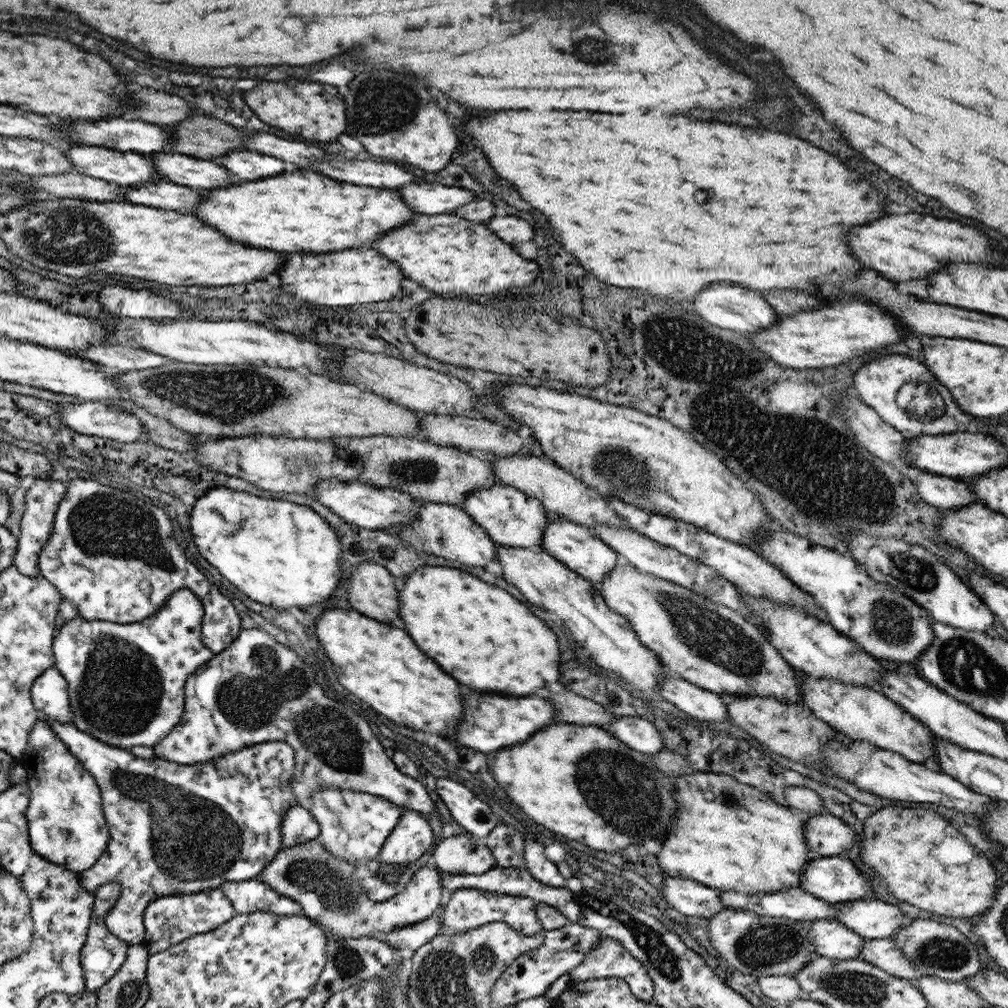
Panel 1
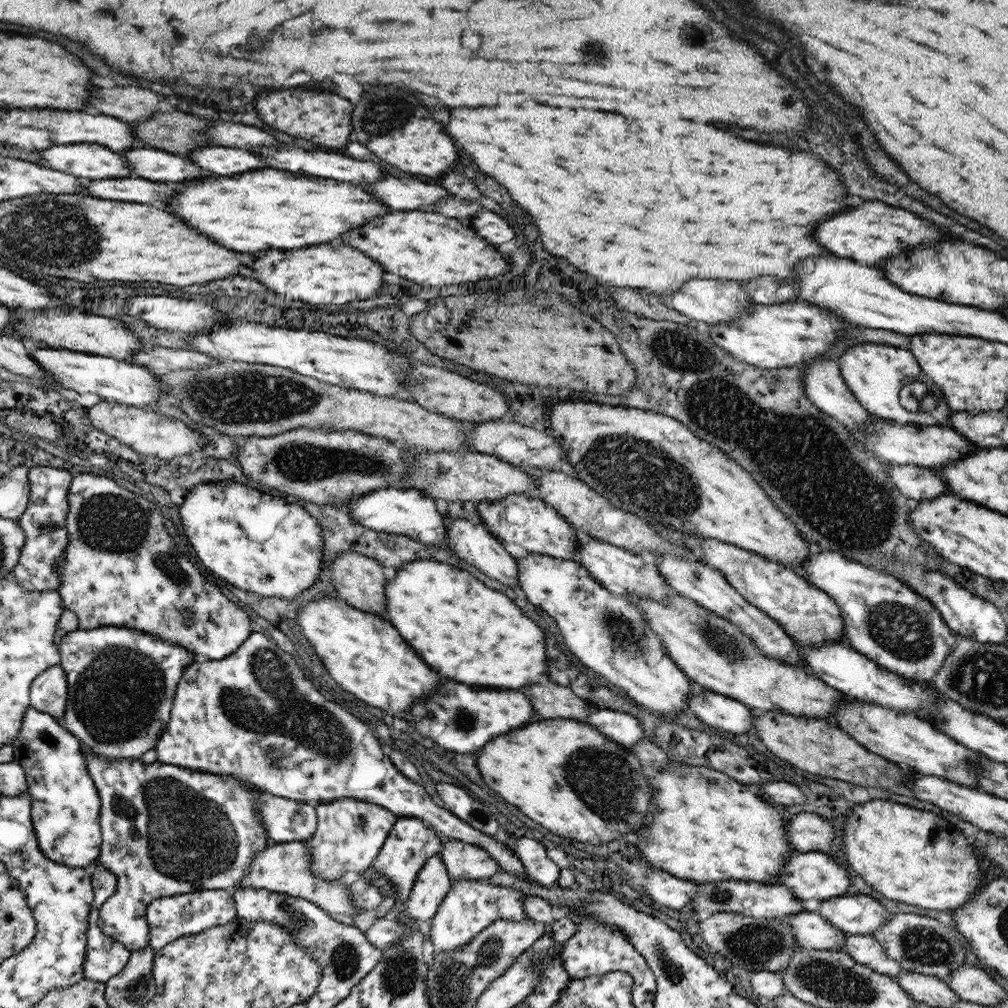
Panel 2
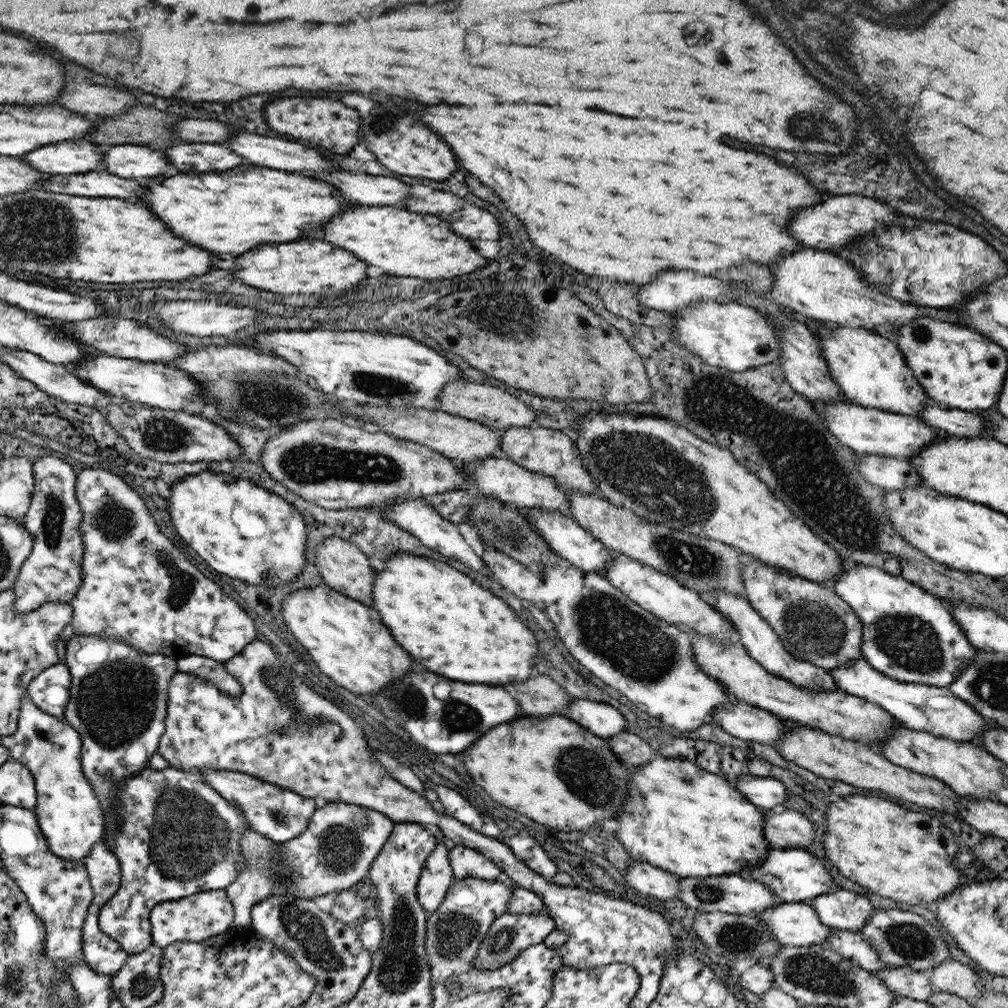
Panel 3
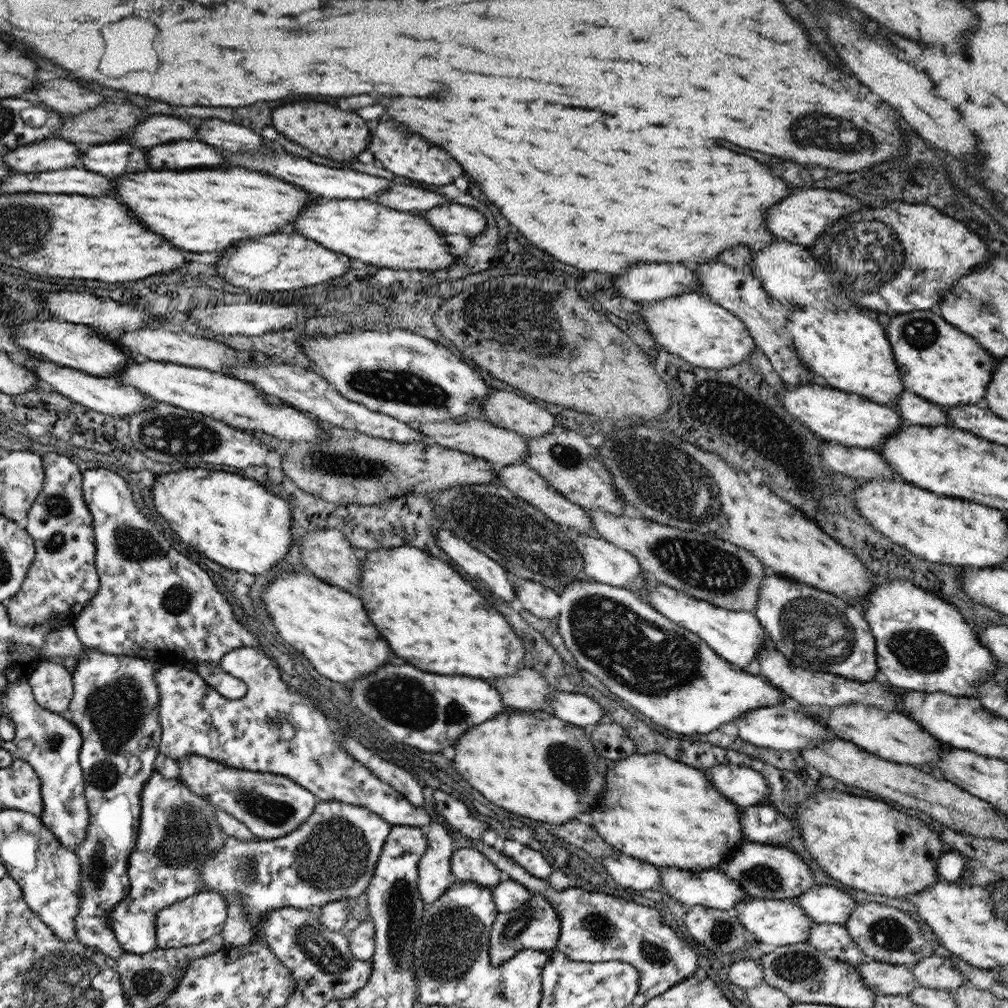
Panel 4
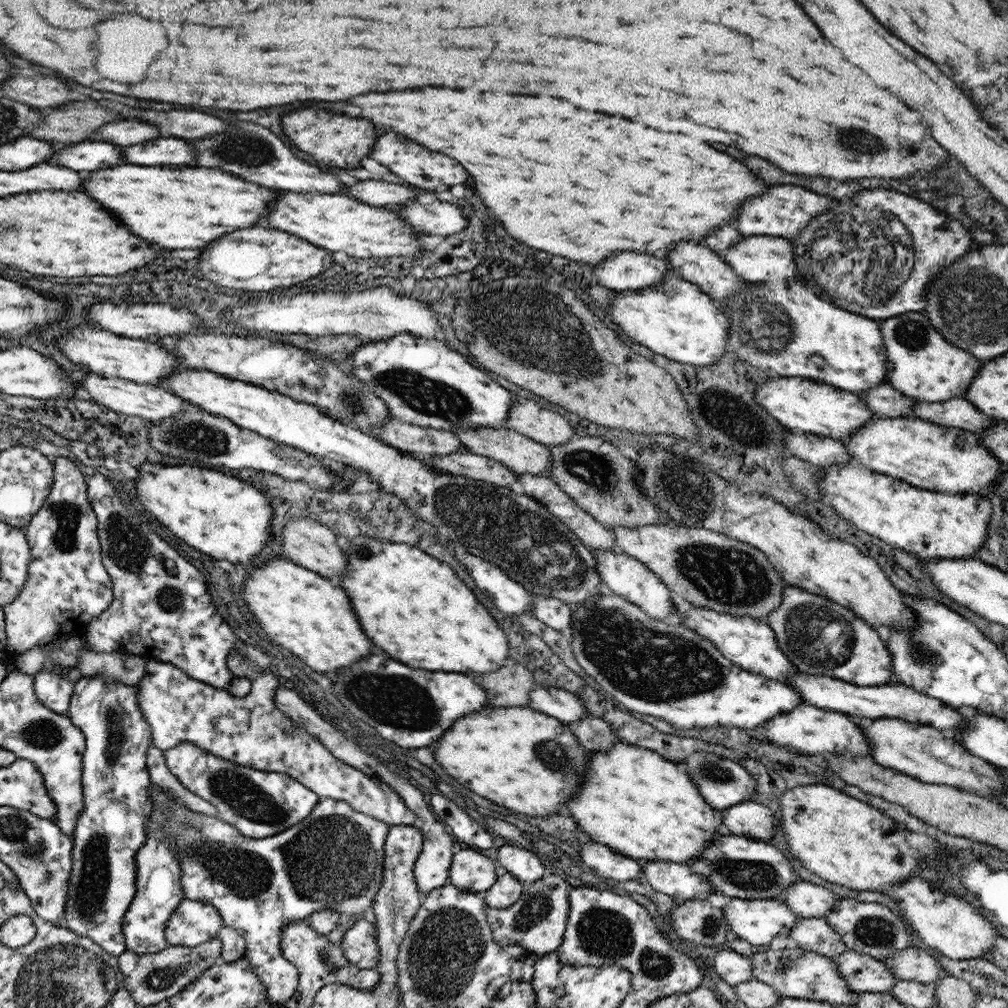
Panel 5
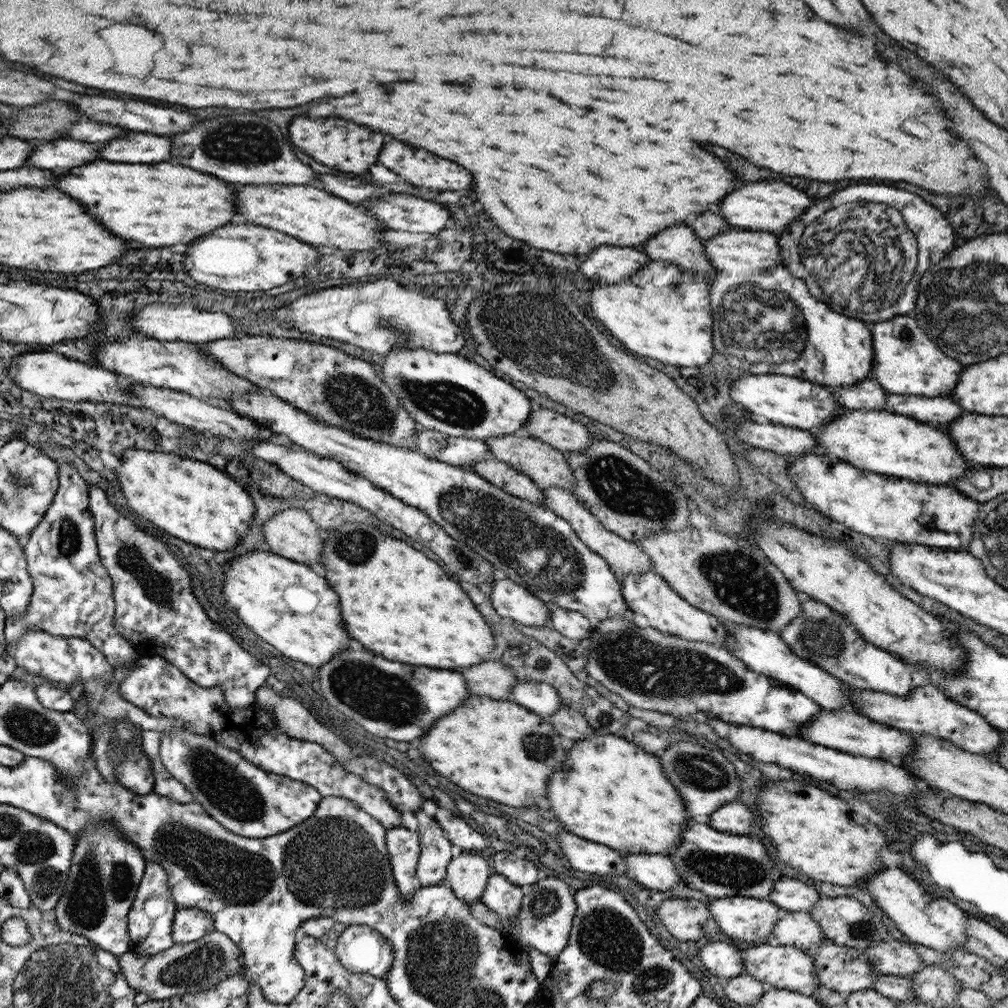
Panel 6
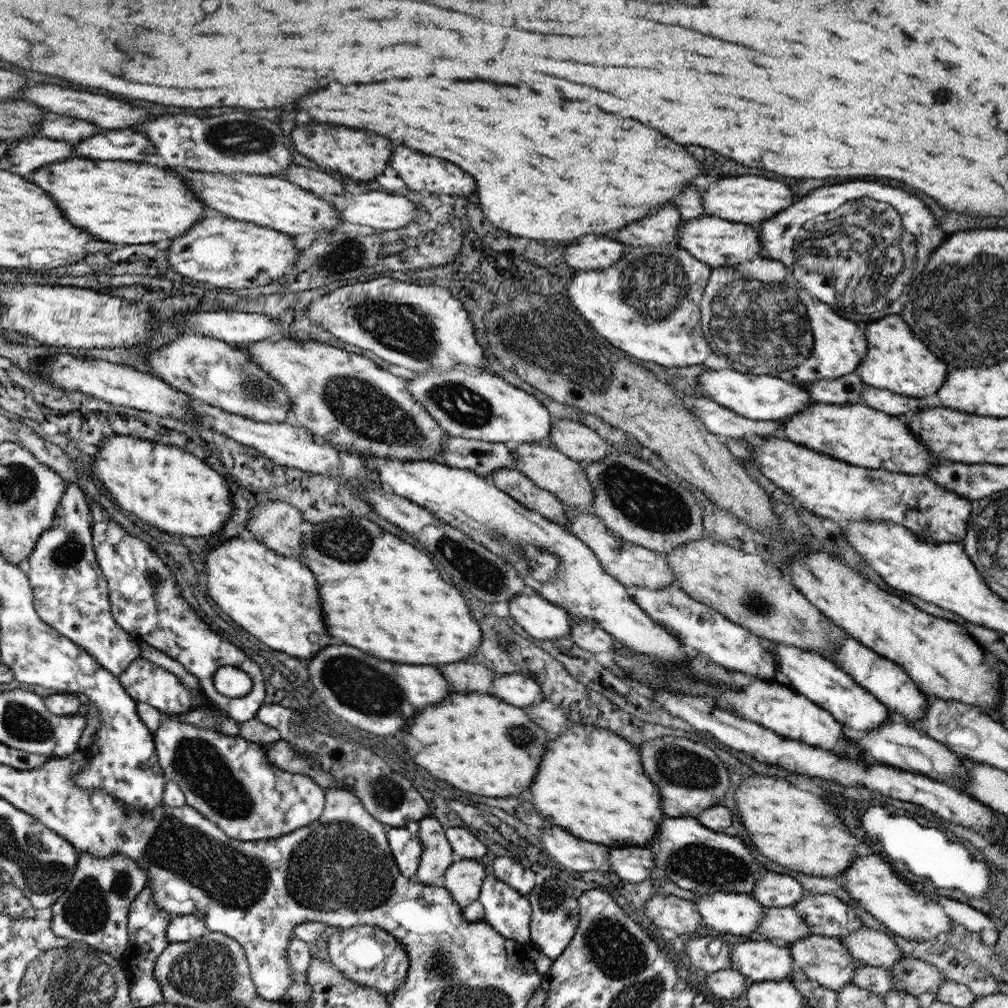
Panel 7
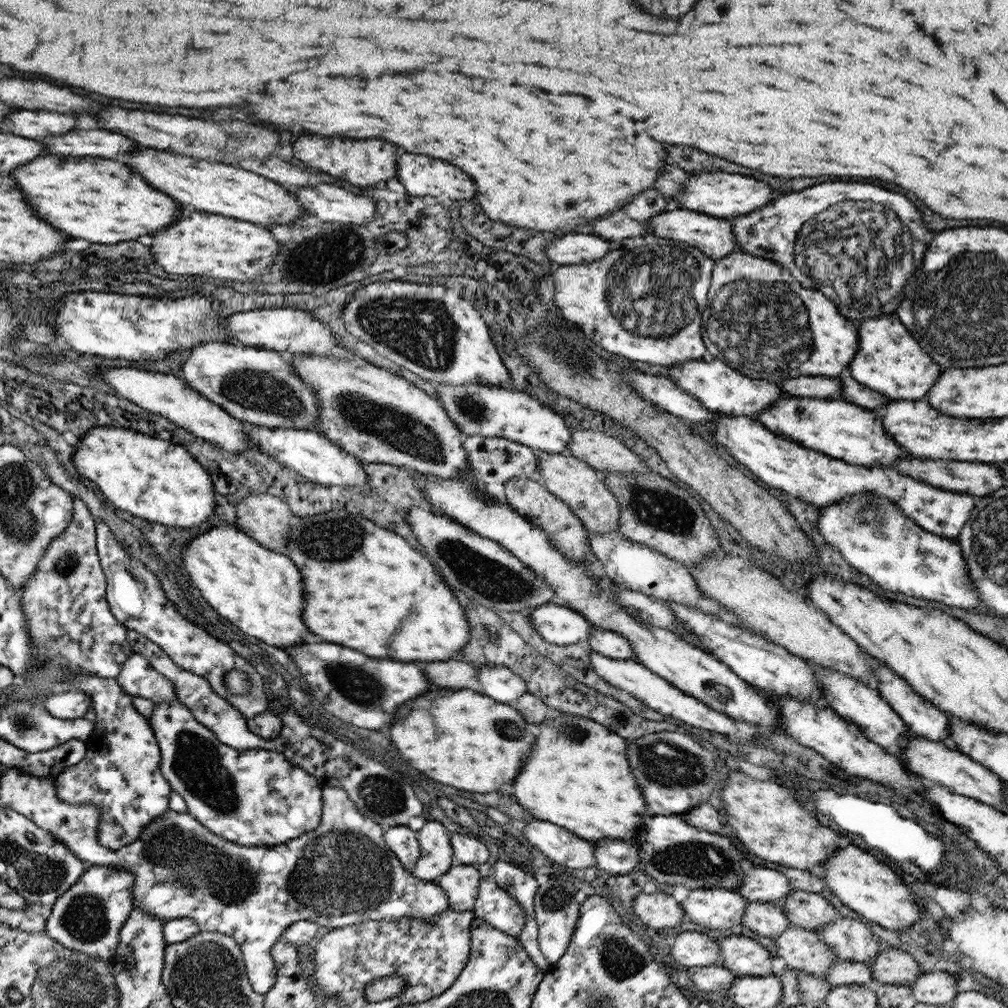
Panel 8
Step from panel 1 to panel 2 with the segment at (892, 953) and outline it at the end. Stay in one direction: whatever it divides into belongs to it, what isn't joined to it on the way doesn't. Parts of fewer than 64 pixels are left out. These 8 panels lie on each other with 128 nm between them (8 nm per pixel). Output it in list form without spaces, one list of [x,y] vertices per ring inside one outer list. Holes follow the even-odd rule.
[[[847,935],[841,950],[873,972],[896,978],[902,971],[901,965],[889,958],[871,935]]]

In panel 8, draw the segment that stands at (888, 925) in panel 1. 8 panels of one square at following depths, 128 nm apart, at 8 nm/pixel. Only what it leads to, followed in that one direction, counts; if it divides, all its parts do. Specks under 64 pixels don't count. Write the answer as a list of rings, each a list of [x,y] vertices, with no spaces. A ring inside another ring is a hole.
[[[745,864],[744,873],[735,892],[745,902],[778,903],[792,892],[787,877],[778,870]]]

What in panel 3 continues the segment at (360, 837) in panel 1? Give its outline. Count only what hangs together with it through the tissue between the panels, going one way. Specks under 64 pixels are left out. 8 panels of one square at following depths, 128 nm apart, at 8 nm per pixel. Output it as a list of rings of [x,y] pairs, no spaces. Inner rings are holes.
[[[327,802],[313,812],[308,827],[297,838],[285,843],[276,843],[272,872],[278,880],[279,896],[291,896],[297,900],[313,900],[327,892],[336,893],[353,888],[355,884],[367,877],[371,863],[392,831],[394,823],[383,813],[368,809],[362,805]]]

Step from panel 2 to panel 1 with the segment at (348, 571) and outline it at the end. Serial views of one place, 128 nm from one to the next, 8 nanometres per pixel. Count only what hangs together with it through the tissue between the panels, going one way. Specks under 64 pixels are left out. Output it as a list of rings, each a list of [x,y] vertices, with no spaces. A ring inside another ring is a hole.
[[[361,563],[349,575],[350,608],[379,622],[399,618],[398,590],[393,576],[375,563]]]

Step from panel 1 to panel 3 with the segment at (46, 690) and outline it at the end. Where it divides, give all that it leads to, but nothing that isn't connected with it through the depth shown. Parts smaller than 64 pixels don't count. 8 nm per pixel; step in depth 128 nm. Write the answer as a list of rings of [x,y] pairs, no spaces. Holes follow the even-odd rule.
[[[62,663],[52,664],[31,680],[26,691],[37,708],[62,718],[70,701],[70,673]]]

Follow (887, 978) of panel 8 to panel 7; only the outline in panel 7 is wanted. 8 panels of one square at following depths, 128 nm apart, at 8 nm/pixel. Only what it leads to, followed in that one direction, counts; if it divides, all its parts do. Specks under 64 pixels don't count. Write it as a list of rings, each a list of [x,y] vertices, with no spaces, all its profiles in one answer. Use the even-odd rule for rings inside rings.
[[[909,956],[900,958],[887,972],[895,987],[915,997],[924,992],[935,996],[940,984],[946,980],[935,966]]]

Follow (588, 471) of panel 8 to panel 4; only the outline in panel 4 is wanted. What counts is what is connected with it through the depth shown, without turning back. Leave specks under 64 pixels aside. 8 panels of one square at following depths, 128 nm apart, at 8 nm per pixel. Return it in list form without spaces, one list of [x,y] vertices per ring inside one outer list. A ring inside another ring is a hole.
[[[463,420],[453,422],[427,422],[427,424],[410,423],[409,426],[419,431],[423,437],[433,443],[453,451],[458,451],[473,457],[479,457],[493,465],[495,469],[503,468],[513,463],[523,463],[527,456],[527,442],[521,435],[506,429],[492,426],[482,420]]]

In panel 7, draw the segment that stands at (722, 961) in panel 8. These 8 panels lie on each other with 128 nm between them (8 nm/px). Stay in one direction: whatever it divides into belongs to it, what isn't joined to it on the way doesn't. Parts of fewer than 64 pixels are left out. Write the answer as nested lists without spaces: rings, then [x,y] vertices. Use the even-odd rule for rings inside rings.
[[[747,940],[731,946],[729,969],[751,982],[789,981],[794,965],[788,946],[775,946],[770,940]]]

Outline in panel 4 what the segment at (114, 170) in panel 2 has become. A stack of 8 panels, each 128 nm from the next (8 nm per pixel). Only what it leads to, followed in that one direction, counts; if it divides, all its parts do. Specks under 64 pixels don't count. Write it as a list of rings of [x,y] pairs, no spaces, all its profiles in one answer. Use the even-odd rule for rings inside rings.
[[[55,136],[39,142],[22,144],[3,155],[2,159],[15,173],[45,172],[60,168],[73,168],[81,150],[75,143]]]

